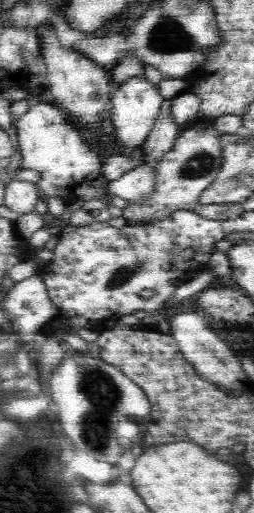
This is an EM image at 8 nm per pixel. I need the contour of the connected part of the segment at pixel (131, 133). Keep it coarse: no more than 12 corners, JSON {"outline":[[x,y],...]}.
{"outline":[[145,75],[114,87],[119,152],[141,148],[165,98]]}

